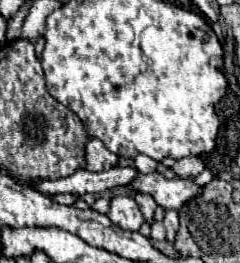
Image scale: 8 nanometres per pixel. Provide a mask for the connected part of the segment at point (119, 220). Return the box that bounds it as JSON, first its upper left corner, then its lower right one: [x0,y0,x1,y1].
[108,194,144,232]

